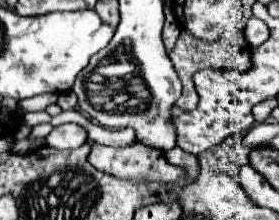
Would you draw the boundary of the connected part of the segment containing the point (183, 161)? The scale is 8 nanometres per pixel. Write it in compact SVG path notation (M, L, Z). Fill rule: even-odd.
M180 147L170 149L170 151L166 153L166 157L170 157L170 165L178 165L178 167L186 169L186 181L198 175L198 169L200 169L200 167L198 167L196 157L190 155L190 153L186 153L186 151L182 151Z

